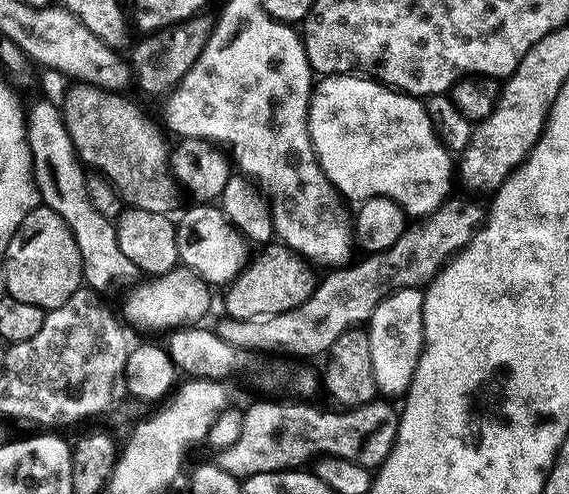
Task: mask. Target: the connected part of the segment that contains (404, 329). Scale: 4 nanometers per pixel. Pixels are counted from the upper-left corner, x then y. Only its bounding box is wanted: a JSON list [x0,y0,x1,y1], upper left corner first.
[367,289,425,396]

